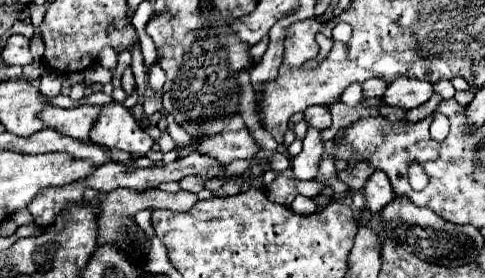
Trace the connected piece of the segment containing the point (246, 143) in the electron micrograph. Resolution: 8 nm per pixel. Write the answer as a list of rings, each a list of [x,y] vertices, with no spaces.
[[[231,116],[225,120],[225,130],[217,136],[209,136],[199,144],[199,152],[207,156],[215,156],[223,166],[239,158],[253,158],[257,154],[257,144],[253,136],[245,128],[239,116]]]

